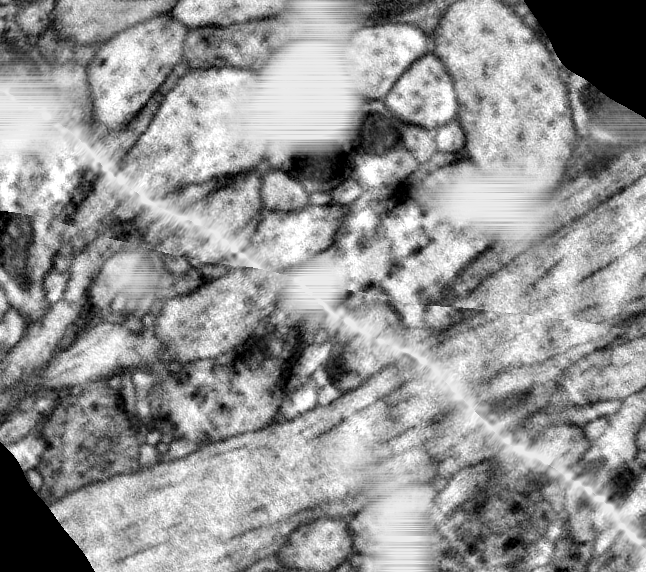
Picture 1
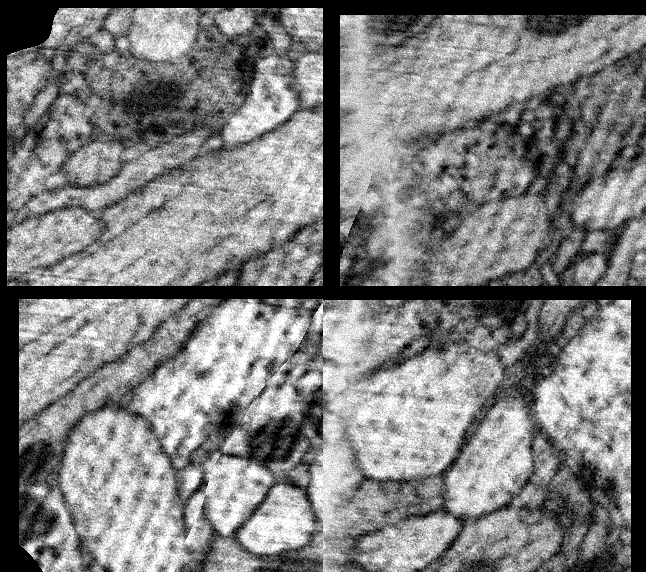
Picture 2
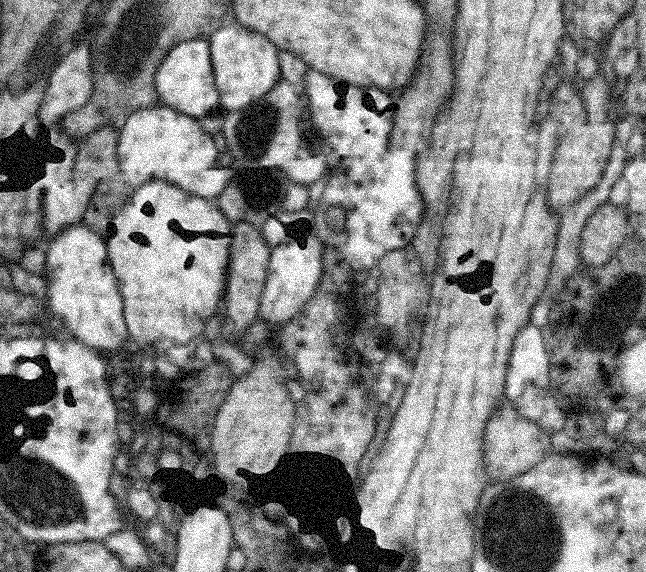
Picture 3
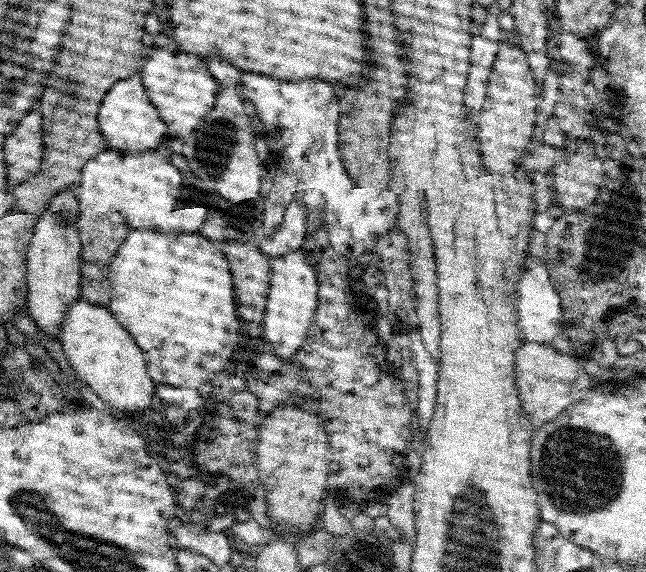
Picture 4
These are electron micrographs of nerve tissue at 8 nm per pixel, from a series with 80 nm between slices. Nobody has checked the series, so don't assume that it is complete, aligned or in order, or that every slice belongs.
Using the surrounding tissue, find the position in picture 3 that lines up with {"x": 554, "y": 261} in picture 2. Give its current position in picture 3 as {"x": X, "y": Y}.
{"x": 205, "y": 442}

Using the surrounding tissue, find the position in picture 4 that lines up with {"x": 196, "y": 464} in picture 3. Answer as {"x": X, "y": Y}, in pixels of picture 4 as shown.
{"x": 252, "y": 495}

